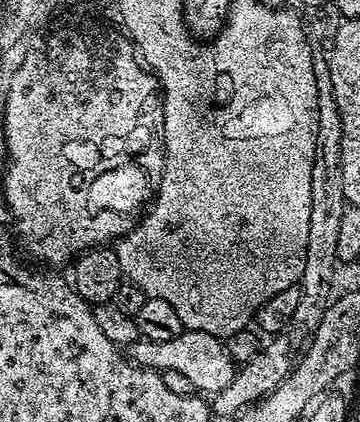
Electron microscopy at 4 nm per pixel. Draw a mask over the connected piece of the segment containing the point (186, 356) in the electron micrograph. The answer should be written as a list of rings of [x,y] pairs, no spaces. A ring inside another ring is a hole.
[[[186,330],[178,334],[178,338],[170,338],[166,342],[139,339],[127,345],[126,355],[139,368],[152,368],[156,372],[175,370],[178,374],[186,374],[186,378],[196,387],[200,394],[215,394],[226,390],[236,377],[238,367],[236,361],[230,358],[228,345],[214,334],[206,334],[202,330]]]

